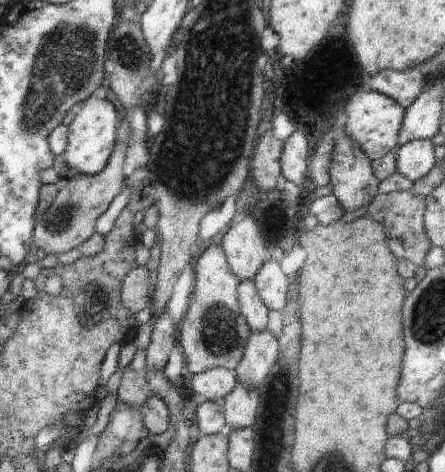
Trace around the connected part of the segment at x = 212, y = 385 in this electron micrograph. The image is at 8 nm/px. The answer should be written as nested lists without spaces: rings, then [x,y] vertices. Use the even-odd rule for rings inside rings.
[[[211,367],[207,370],[198,372],[192,375],[192,381],[190,387],[193,392],[200,395],[200,399],[205,396],[207,401],[219,401],[223,402],[224,396],[227,396],[233,390],[235,383],[237,382],[236,372],[226,369],[225,367]]]

